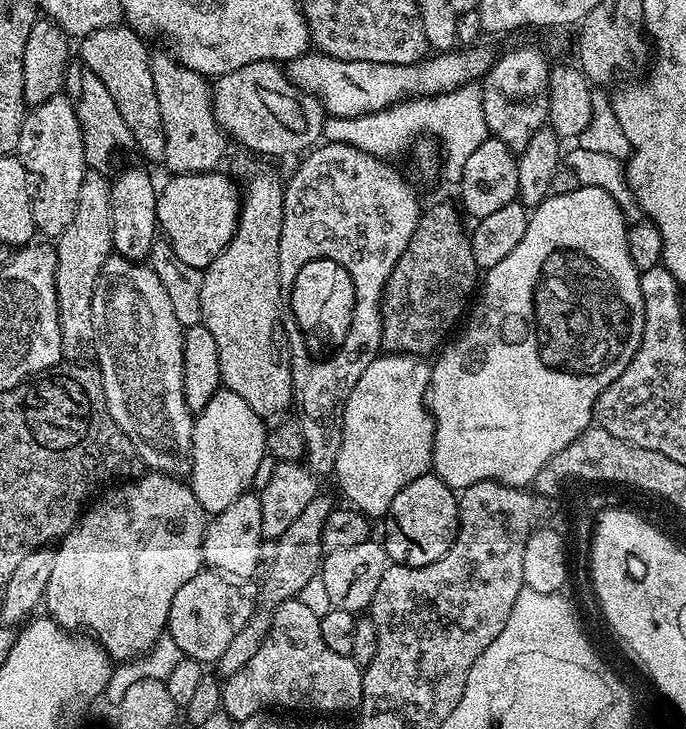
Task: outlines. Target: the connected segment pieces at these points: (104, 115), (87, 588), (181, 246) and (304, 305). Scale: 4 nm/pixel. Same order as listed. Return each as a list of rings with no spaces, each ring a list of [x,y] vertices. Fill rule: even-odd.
[[[79,62],[69,63],[64,75],[63,95],[74,106],[74,112],[78,114],[78,120],[82,126],[82,142],[84,143],[84,157],[89,169],[101,174],[107,173],[112,159],[116,156],[119,148],[129,147],[132,144],[132,135],[122,122],[122,114],[118,114],[118,106],[114,106],[114,98],[110,98],[110,90],[102,86],[102,78],[94,74],[84,64]]]
[[[149,471],[139,478],[132,478],[127,482],[120,482],[115,486],[109,487],[107,491],[81,515],[76,527],[71,528],[70,531],[62,537],[58,547],[54,551],[54,571],[50,574],[50,582],[46,582],[46,590],[44,591],[42,601],[47,615],[51,616],[52,619],[69,634],[87,634],[89,637],[94,638],[96,643],[108,653],[113,661],[127,662],[129,660],[135,660],[137,656],[144,655],[144,653],[149,652],[152,647],[155,646],[156,641],[165,635],[168,627],[170,602],[174,598],[174,594],[178,594],[178,590],[182,590],[182,586],[186,582],[190,582],[190,578],[194,578],[205,567],[203,538],[206,525],[206,513],[204,509],[201,508],[200,503],[196,501],[196,496],[193,494],[191,487],[189,487],[185,481],[183,484],[182,481],[183,479],[166,476],[162,472]]]
[[[213,170],[210,172],[194,172],[191,174],[176,174],[168,180],[162,187],[159,189],[157,198],[156,198],[156,222],[159,228],[159,231],[163,233],[166,237],[168,245],[174,250],[174,254],[178,254],[178,258],[182,258],[182,262],[186,262],[186,266],[194,266],[198,269],[205,269],[208,265],[214,262],[214,258],[219,254],[225,246],[232,241],[233,234],[236,233],[236,223],[240,220],[240,202],[242,199],[241,189],[238,187],[238,184],[235,184],[228,176],[223,176],[223,171]]]
[[[305,260],[292,280],[292,316],[309,341],[338,346],[352,321],[354,286],[350,274],[336,260]]]

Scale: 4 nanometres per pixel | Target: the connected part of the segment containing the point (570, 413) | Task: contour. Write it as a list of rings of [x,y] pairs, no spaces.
[[[579,186],[572,193],[550,194],[537,208],[531,209],[522,242],[518,242],[518,246],[514,246],[514,250],[510,250],[510,255],[502,258],[498,266],[483,273],[482,283],[471,309],[472,321],[465,326],[464,333],[456,341],[453,339],[443,345],[442,351],[435,357],[436,364],[434,360],[431,365],[432,377],[426,397],[428,413],[436,427],[431,471],[447,488],[463,490],[483,480],[493,480],[511,488],[527,489],[535,481],[537,474],[554,458],[554,454],[561,452],[593,423],[592,411],[596,399],[600,397],[602,390],[610,386],[610,382],[618,378],[618,374],[622,374],[622,370],[626,370],[626,366],[630,366],[642,342],[644,303],[640,285],[641,272],[636,269],[634,262],[630,262],[630,250],[626,250],[627,233],[628,225],[624,222],[622,210],[618,210],[618,202],[614,202],[614,198],[606,194],[606,190]]]

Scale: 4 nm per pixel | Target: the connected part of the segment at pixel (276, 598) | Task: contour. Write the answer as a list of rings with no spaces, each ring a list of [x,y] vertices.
[[[318,494],[306,505],[306,510],[298,514],[298,518],[286,529],[286,534],[282,534],[276,541],[278,555],[271,571],[262,577],[264,585],[260,588],[260,596],[258,592],[259,603],[261,600],[264,604],[275,606],[287,600],[295,600],[306,586],[306,582],[317,579],[326,555],[322,542],[322,530],[330,518],[333,507],[334,501],[330,497]]]

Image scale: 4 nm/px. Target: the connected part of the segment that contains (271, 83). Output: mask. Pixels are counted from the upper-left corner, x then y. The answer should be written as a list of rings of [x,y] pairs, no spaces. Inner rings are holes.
[[[277,61],[250,62],[250,66],[217,76],[211,90],[212,113],[218,126],[252,152],[299,157],[323,137],[326,113],[322,102],[314,94],[295,88]]]

